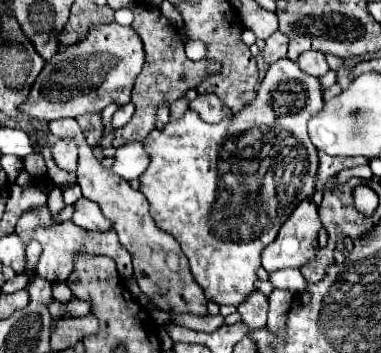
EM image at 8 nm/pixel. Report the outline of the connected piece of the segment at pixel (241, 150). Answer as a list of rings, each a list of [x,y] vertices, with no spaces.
[[[282,58],[276,64],[272,64],[254,96],[254,100],[250,100],[250,104],[246,104],[246,108],[242,108],[242,112],[232,114],[232,118],[226,118],[218,124],[206,124],[194,110],[188,110],[184,114],[182,120],[170,120],[162,130],[154,130],[150,132],[150,136],[144,140],[146,150],[150,154],[150,166],[148,170],[138,178],[140,180],[140,192],[148,198],[150,202],[150,212],[158,224],[160,230],[170,232],[182,252],[188,258],[188,266],[190,272],[194,276],[194,280],[200,284],[200,288],[204,290],[204,296],[216,304],[232,304],[238,306],[242,304],[242,300],[246,296],[250,296],[250,292],[254,292],[254,284],[258,280],[256,270],[262,266],[260,264],[260,254],[262,250],[274,242],[274,238],[278,236],[278,230],[282,228],[282,224],[290,218],[290,214],[294,212],[294,208],[302,202],[314,196],[316,192],[316,178],[318,178],[318,168],[320,168],[320,160],[318,160],[318,150],[314,148],[310,136],[308,136],[308,118],[314,116],[320,108],[324,106],[324,98],[322,98],[322,84],[316,76],[306,76],[306,72],[302,72],[302,68],[298,68],[298,62],[290,60],[290,58]]]

